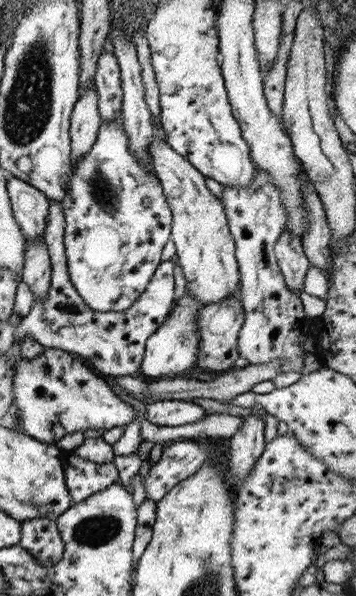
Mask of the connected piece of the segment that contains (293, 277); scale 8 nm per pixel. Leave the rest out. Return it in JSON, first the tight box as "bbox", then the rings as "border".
{"bbox":[274,230,310,295],"border":[[[282,230],[274,246],[274,255],[282,272],[285,288],[299,295],[310,264],[304,255],[301,239],[294,237],[288,230]]]}

